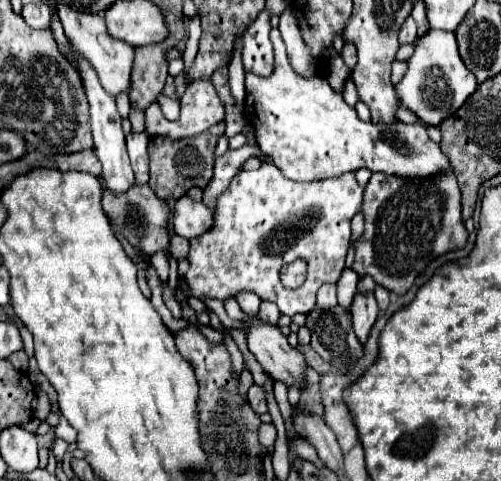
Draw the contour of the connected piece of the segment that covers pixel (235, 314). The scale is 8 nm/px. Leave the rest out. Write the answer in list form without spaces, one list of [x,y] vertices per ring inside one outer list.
[[[228,299],[226,303],[224,303],[224,307],[226,307],[226,313],[232,317],[232,319],[238,319],[238,321],[248,321],[246,317],[244,317],[244,313],[242,313],[242,309],[240,309],[240,305],[238,305],[238,301],[236,299]]]

